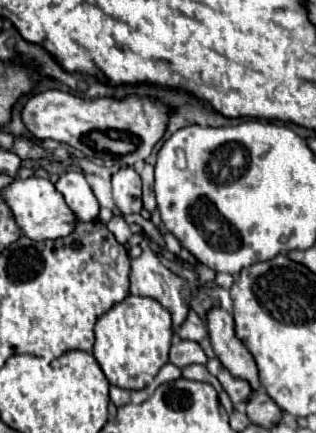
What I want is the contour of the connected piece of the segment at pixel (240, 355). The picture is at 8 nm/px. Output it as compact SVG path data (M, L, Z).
M215 306L207 312L207 328L211 346L221 360L221 364L237 378L247 380L253 388L259 386L257 376L257 364L251 356L251 352L245 348L245 344L235 336L235 322L233 316L223 310L221 306Z

